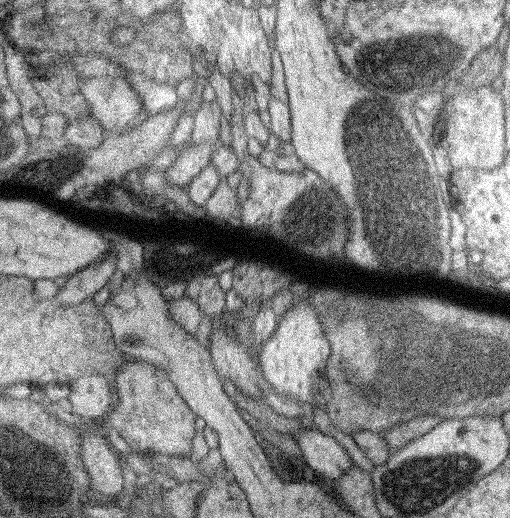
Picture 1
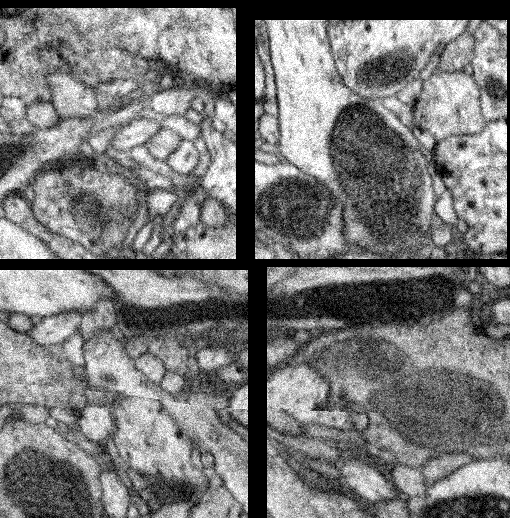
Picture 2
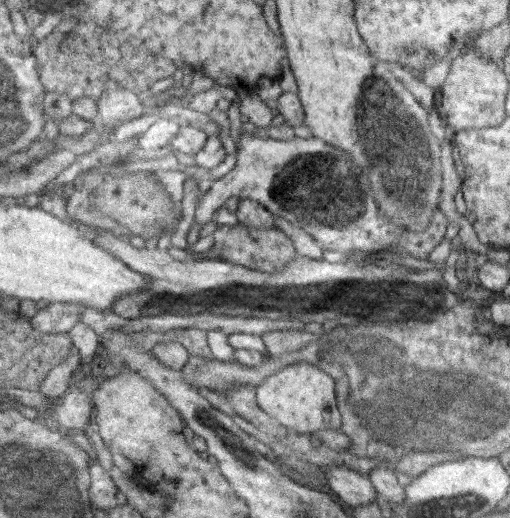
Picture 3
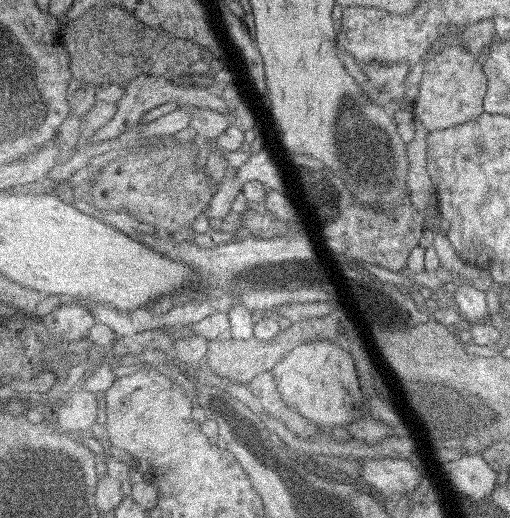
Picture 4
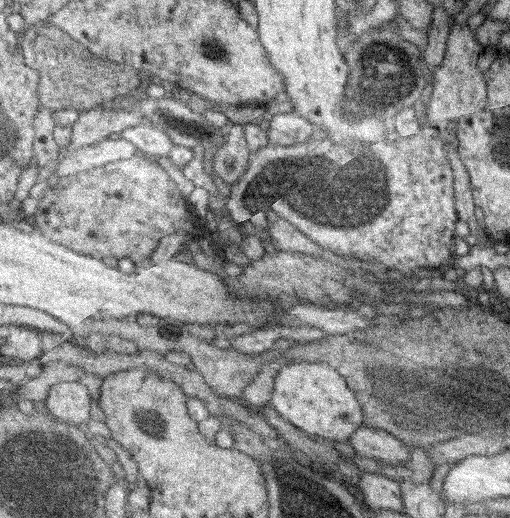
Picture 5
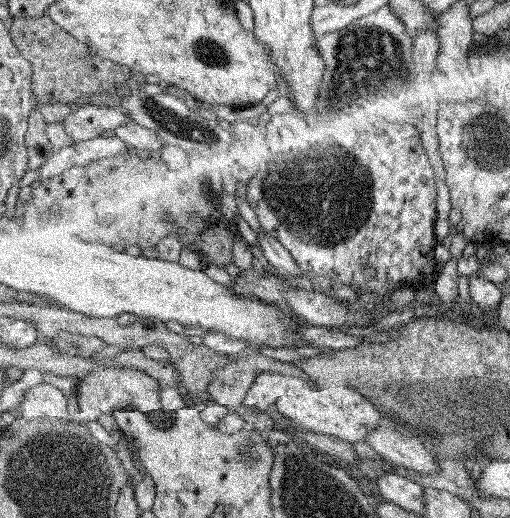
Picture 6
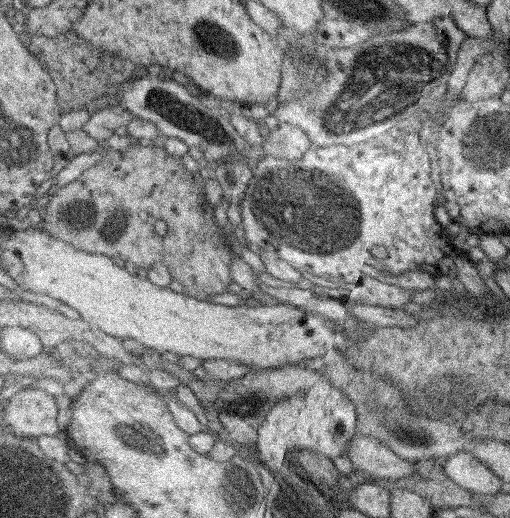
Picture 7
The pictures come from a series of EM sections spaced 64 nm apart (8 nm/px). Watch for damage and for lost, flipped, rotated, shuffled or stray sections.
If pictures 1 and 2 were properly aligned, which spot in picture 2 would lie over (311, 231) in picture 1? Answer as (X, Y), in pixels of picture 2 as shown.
(294, 218)

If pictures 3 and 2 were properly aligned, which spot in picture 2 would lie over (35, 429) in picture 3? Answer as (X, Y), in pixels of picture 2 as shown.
(51, 439)

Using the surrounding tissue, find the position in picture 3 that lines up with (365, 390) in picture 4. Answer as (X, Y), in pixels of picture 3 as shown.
(340, 408)

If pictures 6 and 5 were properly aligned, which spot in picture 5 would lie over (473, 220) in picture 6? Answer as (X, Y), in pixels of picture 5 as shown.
(493, 223)

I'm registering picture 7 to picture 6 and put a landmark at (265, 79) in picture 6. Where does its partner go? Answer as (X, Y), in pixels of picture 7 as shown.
(272, 79)

